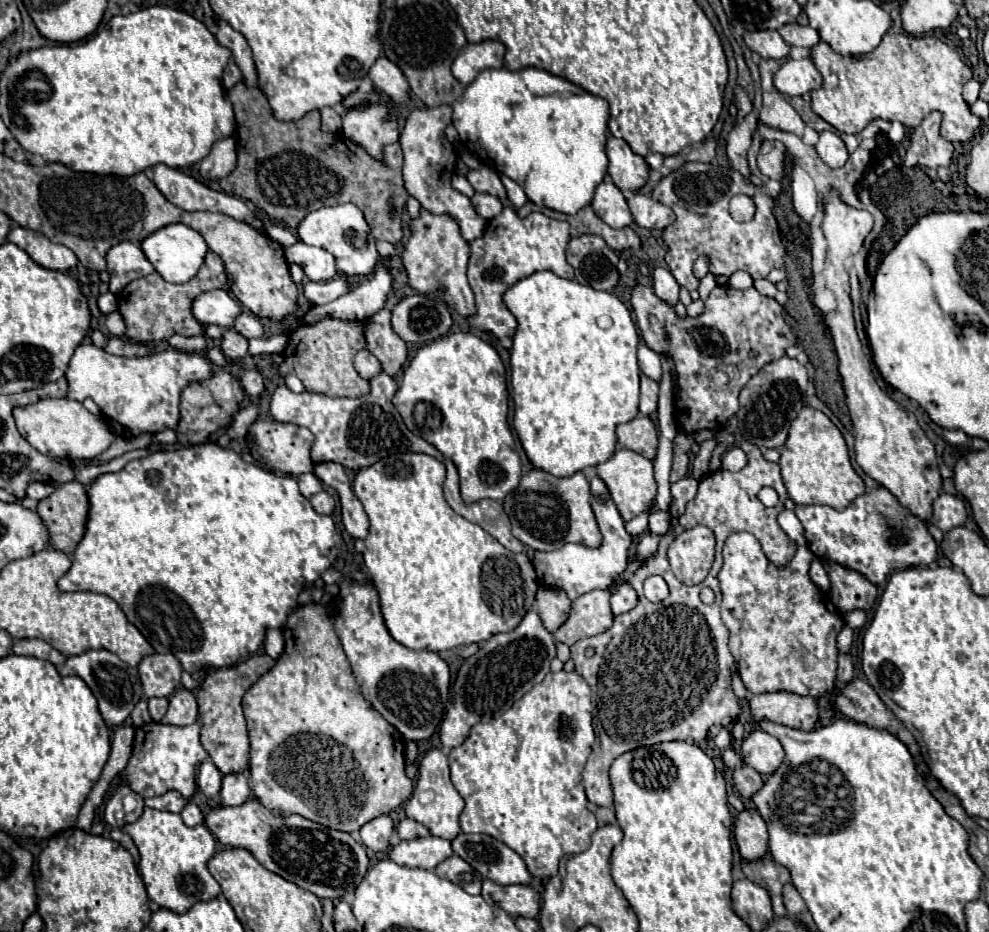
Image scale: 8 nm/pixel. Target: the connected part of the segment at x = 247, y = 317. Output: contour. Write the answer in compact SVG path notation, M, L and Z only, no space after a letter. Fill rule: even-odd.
M241 312L233 322L233 330L243 334L245 338L261 338L261 334L263 334L263 326L261 326L259 318L253 316L251 312Z

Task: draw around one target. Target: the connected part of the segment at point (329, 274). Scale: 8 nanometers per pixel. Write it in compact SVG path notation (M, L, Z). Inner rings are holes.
M297 242L289 248L285 248L285 258L287 258L287 262L299 264L303 268L305 276L313 282L325 282L325 280L331 280L337 276L335 258L323 248L315 248L315 246Z

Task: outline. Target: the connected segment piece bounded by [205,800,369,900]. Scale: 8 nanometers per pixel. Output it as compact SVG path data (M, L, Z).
M257 800L235 808L213 808L205 816L205 826L223 846L249 850L269 872L279 874L321 900L341 900L345 894L353 894L369 866L365 848L351 834L315 824L297 814L277 818Z

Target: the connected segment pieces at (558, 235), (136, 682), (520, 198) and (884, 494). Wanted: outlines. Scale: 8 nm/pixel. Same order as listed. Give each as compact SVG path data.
M505 208L499 216L489 220L485 234L471 242L471 260L467 276L477 302L477 314L469 318L471 328L489 330L497 338L513 336L517 320L505 306L503 294L517 280L537 270L549 270L559 278L573 280L573 268L565 260L565 248L569 238L571 236L567 222L547 218L541 212L533 212L527 218L519 218L513 208Z
M87 650L83 654L69 656L67 662L59 668L59 674L61 676L73 674L85 680L85 684L91 688L91 692L99 702L99 712L107 726L121 726L141 698L141 680L139 680L137 668L125 664L123 660L119 660L117 654L109 650Z
M501 174L501 182L503 182L505 190L507 190L507 196L509 196L509 200L511 200L513 208L521 208L521 206L529 200L529 198L527 198L527 194L523 192L523 188L521 188L517 182L513 182L511 178L507 178L505 174Z
M887 488L857 496L845 510L797 504L795 514L805 528L807 546L817 558L857 570L875 586L883 584L897 570L913 566L923 568L937 560L937 544L933 542L927 524L913 516Z

